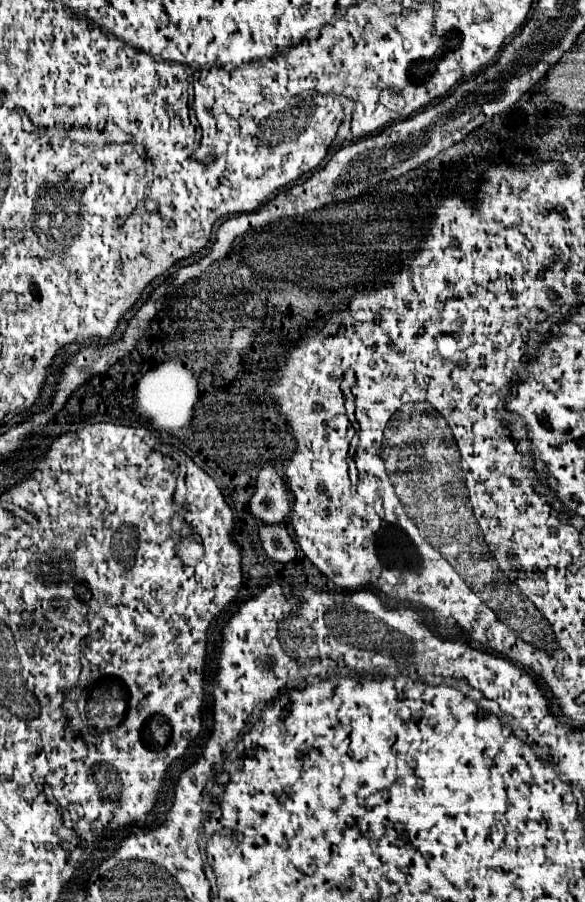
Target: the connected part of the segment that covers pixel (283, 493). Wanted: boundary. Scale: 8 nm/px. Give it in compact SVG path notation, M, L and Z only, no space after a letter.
M275 460L259 470L257 488L249 506L253 516L265 524L285 524L289 520L291 498L283 478L275 470Z

